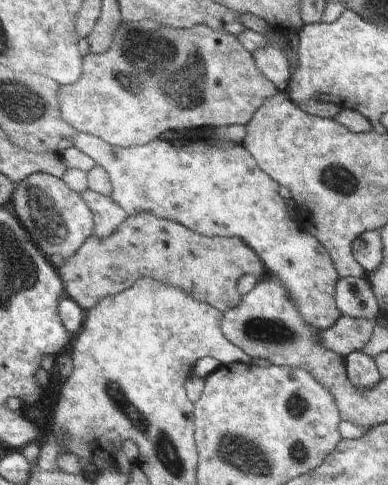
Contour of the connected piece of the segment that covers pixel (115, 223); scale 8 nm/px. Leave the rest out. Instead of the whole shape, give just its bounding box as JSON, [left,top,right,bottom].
[80,188,129,238]

